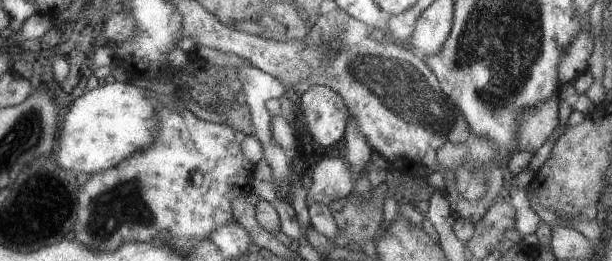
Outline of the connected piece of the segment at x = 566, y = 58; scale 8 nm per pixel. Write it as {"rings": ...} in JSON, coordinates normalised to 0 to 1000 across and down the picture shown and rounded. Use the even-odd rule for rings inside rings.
{"rings":[[[949,123],[915,218],[912,241],[912,318],[936,318],[961,268],[962,222],[969,195],[967,149],[959,123]]]}

